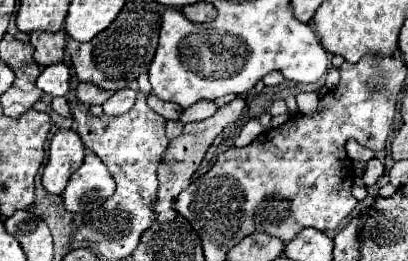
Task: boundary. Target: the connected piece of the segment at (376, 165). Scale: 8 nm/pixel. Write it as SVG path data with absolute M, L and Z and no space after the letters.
M377 159L369 160L367 162L367 170L363 174L363 180L365 180L365 186L373 186L380 176L383 176L385 172L384 165Z

